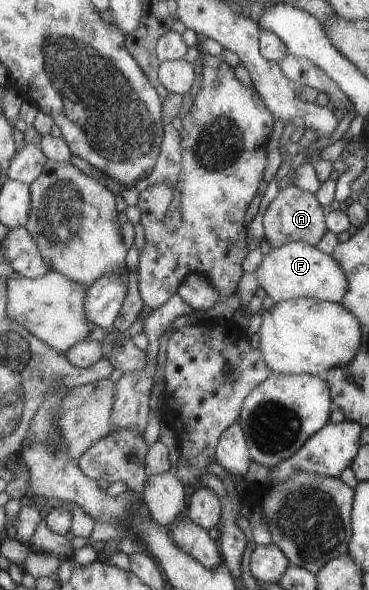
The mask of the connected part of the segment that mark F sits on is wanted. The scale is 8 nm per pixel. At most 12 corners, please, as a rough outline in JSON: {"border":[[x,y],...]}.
{"border":[[303,241],[271,247],[254,273],[274,302],[336,303],[335,258]]}

